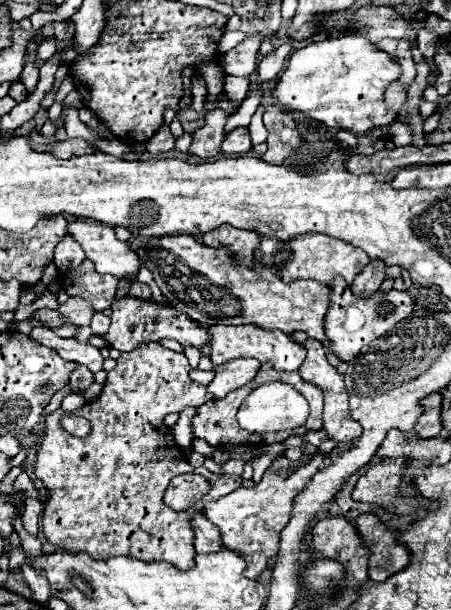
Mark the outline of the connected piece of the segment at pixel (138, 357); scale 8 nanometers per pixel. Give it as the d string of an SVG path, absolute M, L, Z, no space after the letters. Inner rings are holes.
M151 342L151 344L143 344L143 346L139 346L139 348L135 348L133 352L123 352L119 358L117 358L117 366L109 372L109 376L107 376L107 382L105 382L105 386L103 386L103 390L101 390L101 394L97 396L97 398L93 398L91 402L87 402L83 408L79 408L79 410L75 410L75 412L71 412L71 414L75 414L75 416L83 416L83 418L87 418L89 422L91 422L91 432L85 436L85 438L75 438L75 436L71 436L69 432L65 432L65 430L61 430L59 428L59 420L61 420L61 416L65 414L63 412L63 408L57 408L55 412L51 412L51 414L47 414L47 418L45 418L45 438L43 438L43 442L41 442L41 446L39 446L39 452L37 452L37 462L35 462L35 476L43 482L43 486L45 486L45 490L49 492L49 498L47 498L47 504L45 504L45 512L43 512L43 534L45 534L45 538L51 542L51 544L55 544L57 548L63 548L63 550L71 550L71 552L87 552L87 554L91 554L93 558L97 558L97 560L101 560L101 558L111 558L111 556L133 556L133 558L147 558L147 560L165 560L165 562L169 562L169 564L175 564L177 568L183 568L183 570L187 570L187 568L191 568L193 566L193 558L195 558L195 548L193 548L193 530L191 530L191 526L189 526L189 520L191 520L191 512L201 511L205 503L210 501L215 501L215 498L221 498L223 494L231 494L231 490L237 490L239 486L241 486L241 478L235 478L235 476L227 476L227 474L223 474L223 476L215 476L215 474L211 474L207 468L203 468L205 470L205 474L203 474L203 470L199 470L199 468L193 468L193 466L189 466L189 462L187 462L187 457L175 444L174 437L172 434L172 430L163 424L163 418L169 414L169 412L183 412L187 406L201 406L209 400L213 399L213 395L209 394L207 388L201 384L197 384L197 382L193 382L191 378L189 378L189 372L191 372L191 366L189 366L189 362L187 362L187 358L185 358L185 354L183 352L173 352L173 350L167 350L167 348L163 348L159 342ZM191 472L201 472L207 480L209 480L209 484L211 484L211 490L207 492L206 496L198 502L197 504L191 506L191 508L187 508L187 510L181 510L181 512L177 512L177 510L171 510L165 502L163 502L163 494L165 494L165 490L167 490L167 486L169 486L169 482L171 482L171 478L175 478L175 476L179 476L180 474L191 473Z

